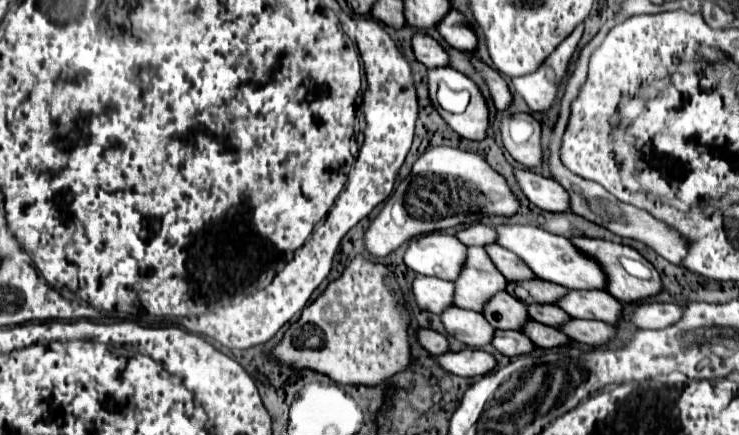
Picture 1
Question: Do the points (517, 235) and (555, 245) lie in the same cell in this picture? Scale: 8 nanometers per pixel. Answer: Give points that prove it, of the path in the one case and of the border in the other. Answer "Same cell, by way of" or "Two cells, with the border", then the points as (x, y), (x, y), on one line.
Same cell, by way of (538, 235)

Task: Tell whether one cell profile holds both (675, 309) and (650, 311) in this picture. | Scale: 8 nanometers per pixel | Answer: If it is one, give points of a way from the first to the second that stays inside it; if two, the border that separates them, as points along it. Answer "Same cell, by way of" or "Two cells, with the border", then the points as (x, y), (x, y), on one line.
Same cell, by way of (669, 317)

